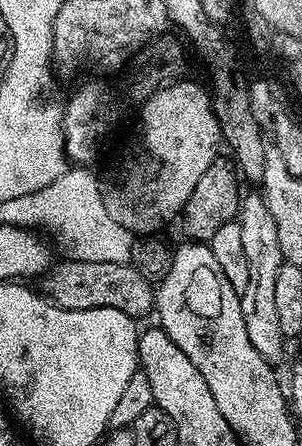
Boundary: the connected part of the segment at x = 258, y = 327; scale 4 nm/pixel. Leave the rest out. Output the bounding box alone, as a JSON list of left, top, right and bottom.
[237,205,285,364]

